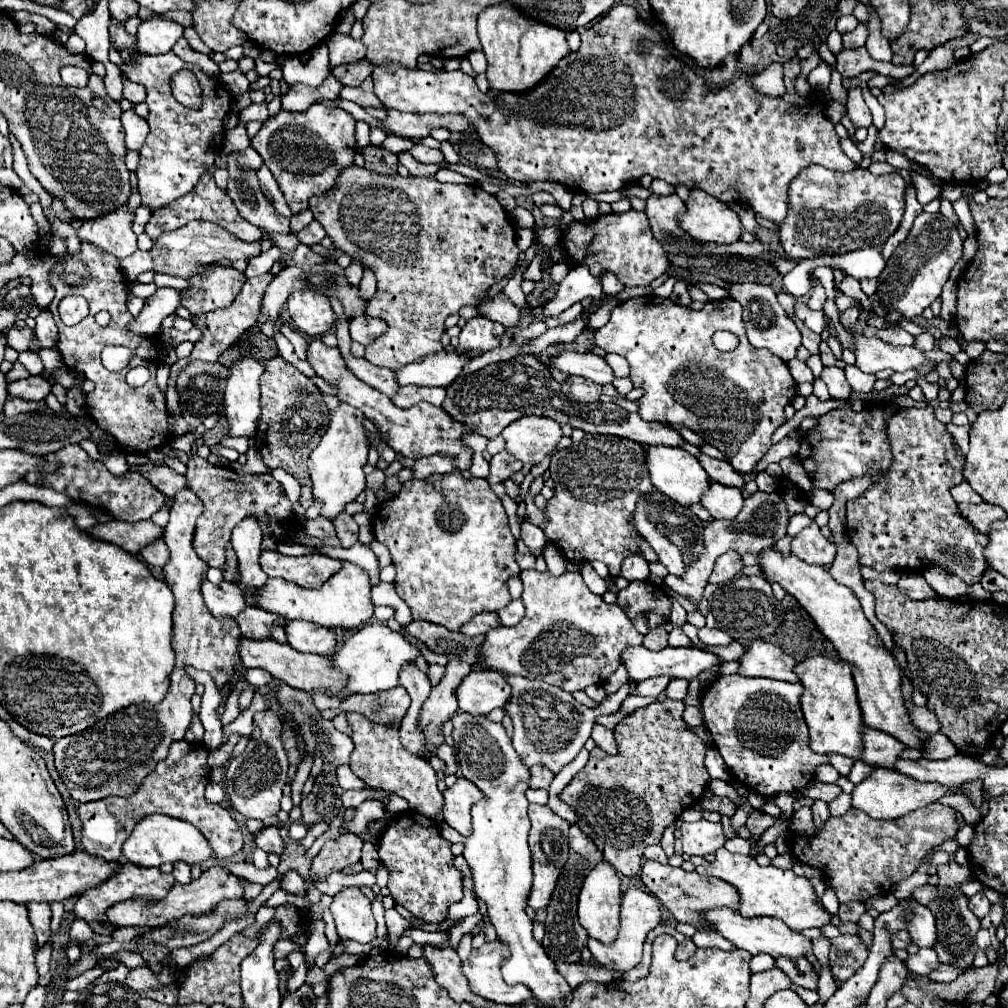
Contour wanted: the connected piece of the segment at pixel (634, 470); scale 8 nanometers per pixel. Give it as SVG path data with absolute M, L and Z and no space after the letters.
M586 434L578 444L572 444L566 450L560 450L552 456L550 462L550 478L556 482L554 496L546 502L546 522L540 526L546 534L546 538L560 548L566 560L578 562L578 560L600 560L608 566L610 576L618 576L618 568L626 554L640 552L636 538L638 532L630 526L628 518L634 512L636 500L652 490L650 476L646 474L646 458L644 458L644 446L638 442L630 442L626 438L618 436L604 436L604 434Z

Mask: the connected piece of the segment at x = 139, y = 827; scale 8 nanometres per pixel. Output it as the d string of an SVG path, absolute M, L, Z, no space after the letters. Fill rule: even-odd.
M154 814L154 816L142 818L134 826L130 838L124 842L122 854L128 862L132 862L136 866L142 866L142 868L154 868L154 866L158 868L164 862L174 864L178 860L194 866L194 864L206 864L212 856L212 848L206 842L206 838L202 836L202 832L198 828L194 828L190 822Z

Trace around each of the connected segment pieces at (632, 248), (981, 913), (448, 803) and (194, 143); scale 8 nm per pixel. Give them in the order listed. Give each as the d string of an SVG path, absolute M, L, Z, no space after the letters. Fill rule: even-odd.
M634 208L622 214L612 212L598 216L588 224L574 222L562 236L562 248L566 252L566 260L574 266L584 264L592 274L598 274L598 278L610 270L624 286L648 286L654 278L670 268L664 248L648 226L646 214Z
M982 892L974 894L974 896L970 898L970 910L972 910L978 918L984 918L984 916L988 914L988 910L990 910L990 902L988 902L988 898L986 898Z
M458 778L454 786L446 788L442 792L444 796L444 820L450 828L458 830L462 836L468 836L472 826L470 826L470 806L482 798L482 792L466 778Z
M114 18L110 20L110 42L118 52L124 50L130 52L120 66L122 76L130 82L138 82L146 86L146 104L150 110L146 122L150 126L150 134L140 150L136 176L138 176L138 190L142 196L142 204L148 206L150 210L158 210L168 202L172 202L174 198L180 198L186 192L190 192L196 186L200 174L214 164L214 158L218 154L220 142L224 140L224 132L226 132L224 116L230 112L234 98L220 82L220 78L206 76L200 70L200 66L186 64L174 52L166 52L158 56L148 56L140 52L136 46L136 36L130 36L124 30L124 24ZM182 68L196 72L196 78L202 86L202 98L204 98L200 110L186 110L182 104L176 102L176 98L170 92L170 78Z

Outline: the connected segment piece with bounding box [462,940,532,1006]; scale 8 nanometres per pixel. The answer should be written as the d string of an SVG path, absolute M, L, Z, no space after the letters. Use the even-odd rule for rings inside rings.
M502 940L486 942L478 950L470 952L470 958L462 964L462 970L470 982L470 990L486 1000L516 1006L532 998L532 992L524 984L510 986L504 982L500 966L510 956L508 946Z

